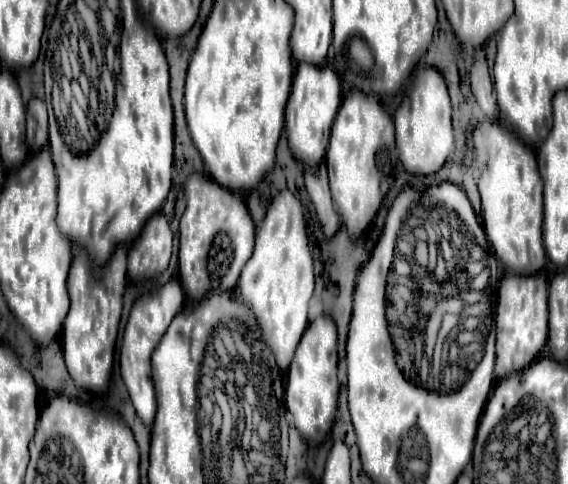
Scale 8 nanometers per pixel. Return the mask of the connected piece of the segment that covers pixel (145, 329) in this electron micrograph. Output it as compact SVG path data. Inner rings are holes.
M171 279L165 283L159 291L155 293L145 293L141 295L129 315L127 327L125 327L125 337L121 345L121 377L125 381L125 387L129 391L129 397L133 401L133 407L137 415L143 419L147 427L151 427L153 417L155 417L155 391L153 391L153 381L151 381L151 353L165 335L169 323L181 311L185 305L185 291L177 279Z

